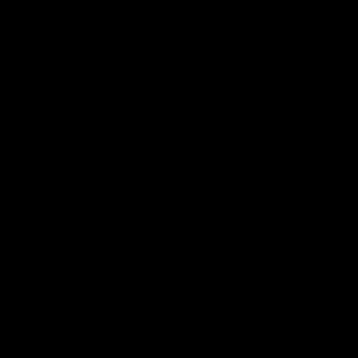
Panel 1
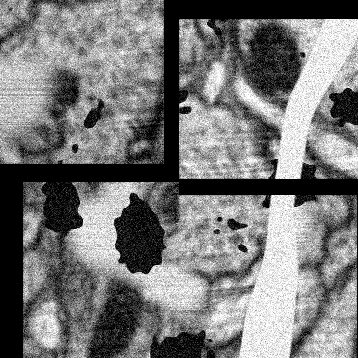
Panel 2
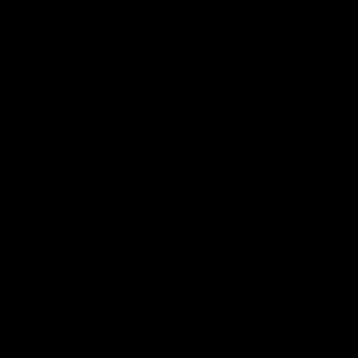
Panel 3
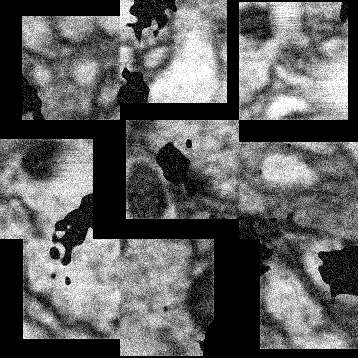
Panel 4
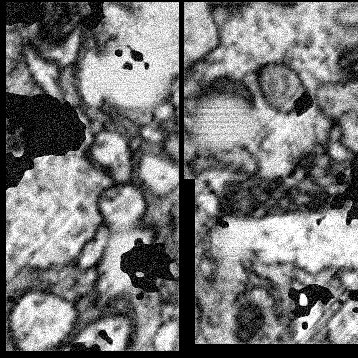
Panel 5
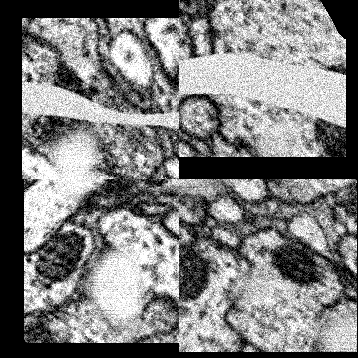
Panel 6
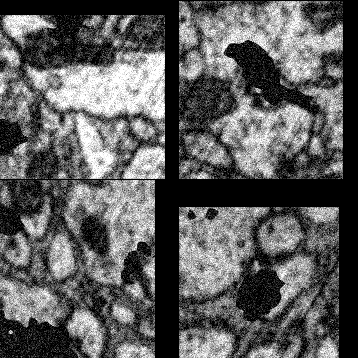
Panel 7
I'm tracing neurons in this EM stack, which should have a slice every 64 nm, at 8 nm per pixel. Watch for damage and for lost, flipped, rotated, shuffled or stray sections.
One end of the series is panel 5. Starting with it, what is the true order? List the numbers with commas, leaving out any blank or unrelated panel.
5, 7, 6, 4, 2

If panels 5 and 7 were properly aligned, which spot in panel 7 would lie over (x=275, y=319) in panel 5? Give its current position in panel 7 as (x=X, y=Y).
(x=66, y=170)

